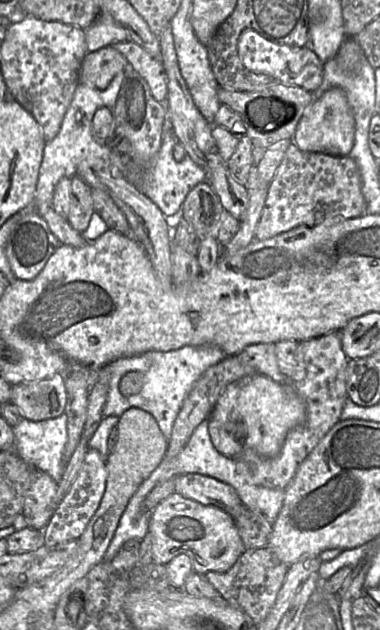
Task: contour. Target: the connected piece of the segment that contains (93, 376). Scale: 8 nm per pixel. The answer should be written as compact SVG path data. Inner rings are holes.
M215 345L183 346L170 351L148 351L119 358L90 374L90 388L98 379L107 379L108 394L103 417L120 417L131 408L150 413L169 439L184 400L199 377L227 355Z

